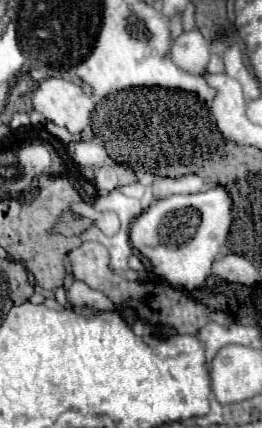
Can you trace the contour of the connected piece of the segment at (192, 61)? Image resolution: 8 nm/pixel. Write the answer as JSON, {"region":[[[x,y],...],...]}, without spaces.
{"region":[[[195,29],[181,33],[171,49],[171,59],[189,73],[205,73],[211,55],[211,43]]]}

